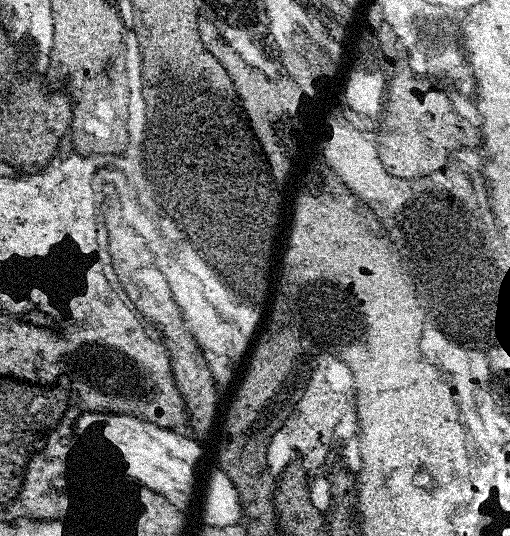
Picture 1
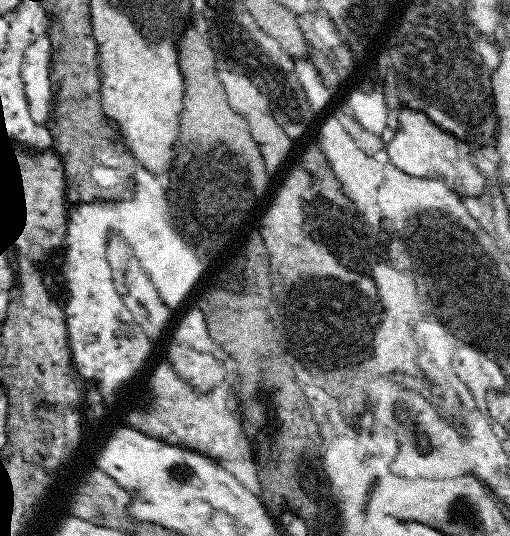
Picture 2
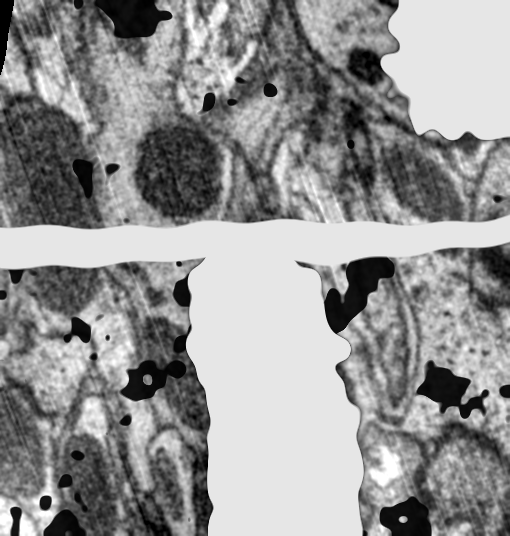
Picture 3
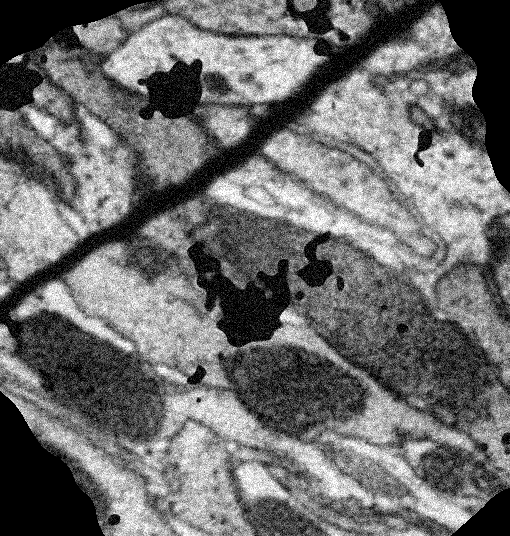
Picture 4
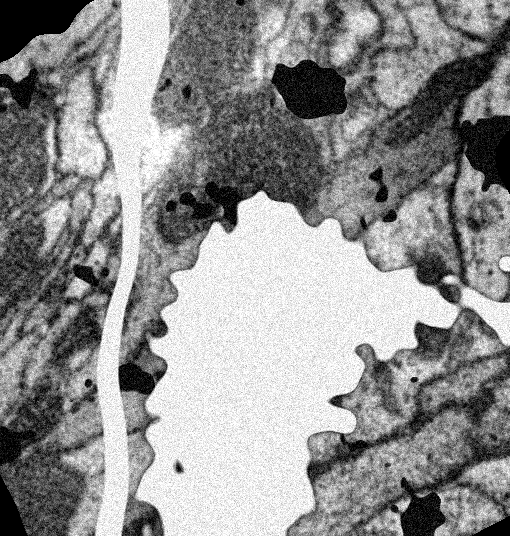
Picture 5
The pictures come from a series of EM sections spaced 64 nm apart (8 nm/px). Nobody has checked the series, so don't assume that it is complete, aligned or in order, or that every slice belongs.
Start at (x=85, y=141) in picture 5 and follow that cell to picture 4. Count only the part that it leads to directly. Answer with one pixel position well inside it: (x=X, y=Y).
(x=199, y=461)

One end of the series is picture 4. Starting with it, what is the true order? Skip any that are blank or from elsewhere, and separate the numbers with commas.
4, 1, 3, 2, 5

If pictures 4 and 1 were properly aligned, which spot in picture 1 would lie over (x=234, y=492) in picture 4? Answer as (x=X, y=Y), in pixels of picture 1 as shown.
(x=389, y=91)

